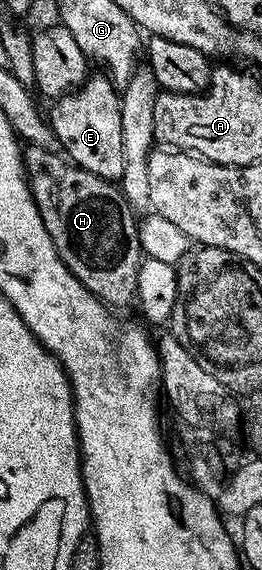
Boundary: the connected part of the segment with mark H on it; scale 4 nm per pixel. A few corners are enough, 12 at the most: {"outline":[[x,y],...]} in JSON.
{"outline":[[35,144],[26,181],[71,274],[133,305],[144,253],[121,187]]}

